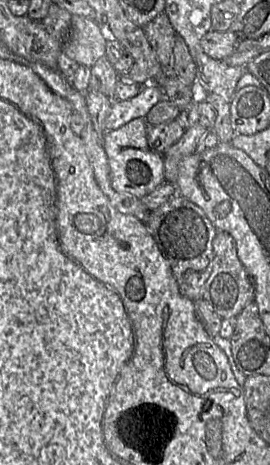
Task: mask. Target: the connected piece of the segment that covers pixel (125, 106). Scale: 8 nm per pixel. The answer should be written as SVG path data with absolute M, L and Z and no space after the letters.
M154 79L141 84L142 90L135 97L124 101L112 101L105 122L105 133L114 131L138 118L146 117L150 109L163 99L163 92Z

